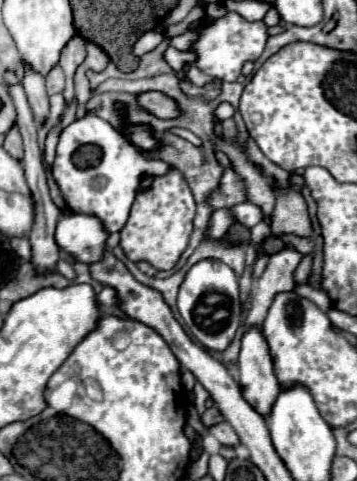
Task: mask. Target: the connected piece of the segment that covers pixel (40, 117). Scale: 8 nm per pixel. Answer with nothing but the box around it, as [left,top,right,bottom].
[23,68,49,124]

